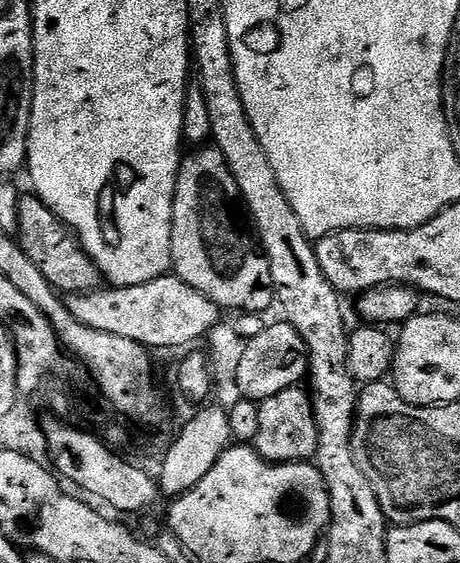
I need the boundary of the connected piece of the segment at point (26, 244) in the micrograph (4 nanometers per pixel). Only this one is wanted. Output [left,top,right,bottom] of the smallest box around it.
[18,192,102,296]

